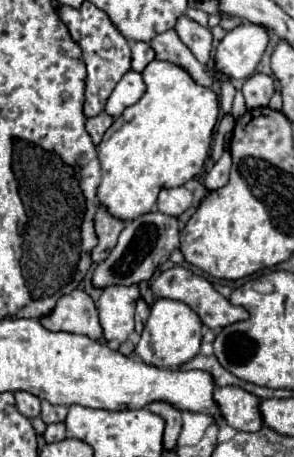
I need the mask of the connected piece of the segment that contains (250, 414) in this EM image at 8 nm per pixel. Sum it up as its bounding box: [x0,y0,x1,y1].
[213,386,263,432]

